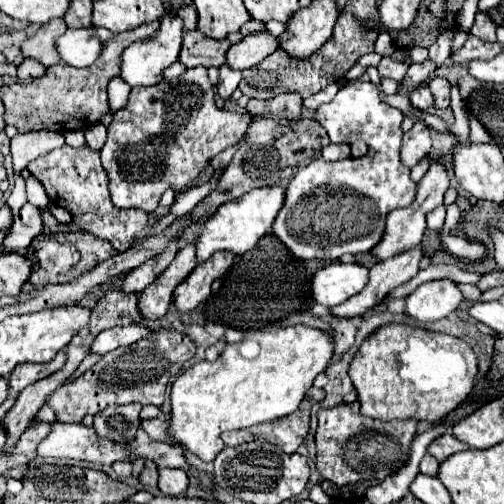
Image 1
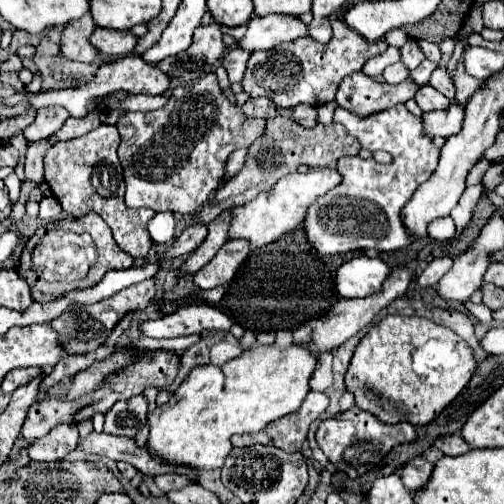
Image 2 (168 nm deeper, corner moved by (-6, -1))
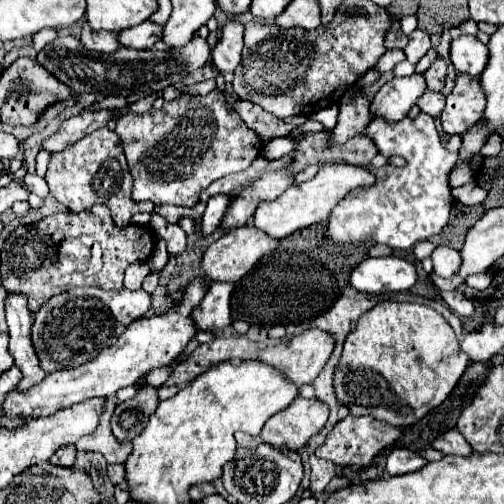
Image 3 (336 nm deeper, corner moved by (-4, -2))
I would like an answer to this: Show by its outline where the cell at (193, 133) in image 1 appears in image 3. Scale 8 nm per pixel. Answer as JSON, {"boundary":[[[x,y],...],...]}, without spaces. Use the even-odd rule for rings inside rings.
{"boundary":[[[212,90],[206,96],[180,94],[164,102],[160,110],[146,114],[128,112],[118,120],[116,134],[122,140],[134,178],[132,200],[148,200],[154,206],[196,206],[204,188],[226,174],[246,170],[260,152],[258,134],[236,112],[228,110],[220,90]]]}

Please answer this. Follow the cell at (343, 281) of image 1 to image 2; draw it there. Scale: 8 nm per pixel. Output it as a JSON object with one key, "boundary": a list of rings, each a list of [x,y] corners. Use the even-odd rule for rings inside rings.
{"boundary":[[[366,255],[346,261],[336,275],[338,293],[346,299],[368,297],[382,289],[384,281],[390,277],[392,267],[386,265],[380,257],[370,259]]]}

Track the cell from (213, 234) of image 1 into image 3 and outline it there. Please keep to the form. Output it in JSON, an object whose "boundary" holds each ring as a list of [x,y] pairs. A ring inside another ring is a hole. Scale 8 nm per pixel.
{"boundary":[[[324,164],[320,166],[318,174],[312,180],[306,182],[294,182],[284,190],[276,200],[272,202],[260,202],[256,208],[256,214],[252,218],[252,226],[268,232],[270,238],[286,238],[288,234],[308,228],[312,224],[324,224],[330,210],[352,190],[358,186],[370,186],[374,182],[374,176],[362,168],[362,166],[352,166],[352,164]]]}

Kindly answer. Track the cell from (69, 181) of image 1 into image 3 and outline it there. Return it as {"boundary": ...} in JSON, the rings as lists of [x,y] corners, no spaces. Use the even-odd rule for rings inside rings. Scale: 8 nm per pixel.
{"boundary":[[[100,128],[84,136],[82,140],[68,146],[68,150],[54,152],[50,156],[50,164],[44,178],[48,182],[52,196],[70,212],[82,212],[90,210],[94,204],[104,204],[110,208],[114,224],[120,228],[130,224],[134,212],[148,208],[148,202],[144,202],[140,208],[140,204],[134,204],[130,200],[130,190],[132,190],[130,168],[126,164],[118,134],[108,128]]]}

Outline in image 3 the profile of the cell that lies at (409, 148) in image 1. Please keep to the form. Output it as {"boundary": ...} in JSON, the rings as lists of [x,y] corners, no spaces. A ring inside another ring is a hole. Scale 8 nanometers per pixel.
{"boundary":[[[460,74],[440,114],[442,128],[450,136],[464,134],[482,118],[484,108],[486,108],[486,98],[478,80],[472,80],[472,76],[468,74]]]}

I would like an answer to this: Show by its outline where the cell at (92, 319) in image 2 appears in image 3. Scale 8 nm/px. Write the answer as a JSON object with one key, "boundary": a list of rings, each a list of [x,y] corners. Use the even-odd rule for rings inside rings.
{"boundary":[[[96,286],[70,288],[58,296],[52,296],[36,314],[32,326],[32,342],[46,374],[78,368],[92,360],[98,352],[112,346],[132,324],[148,314],[152,308],[152,296],[146,290],[102,290]]]}

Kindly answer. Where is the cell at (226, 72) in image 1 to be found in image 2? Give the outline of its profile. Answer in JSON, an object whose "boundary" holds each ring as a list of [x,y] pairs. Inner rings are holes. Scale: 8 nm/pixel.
{"boundary":[[[234,45],[222,59],[222,65],[226,67],[228,71],[228,77],[230,77],[230,83],[240,83],[242,77],[244,77],[244,69],[246,69],[246,63],[248,63],[248,57],[250,57],[250,51]]]}

